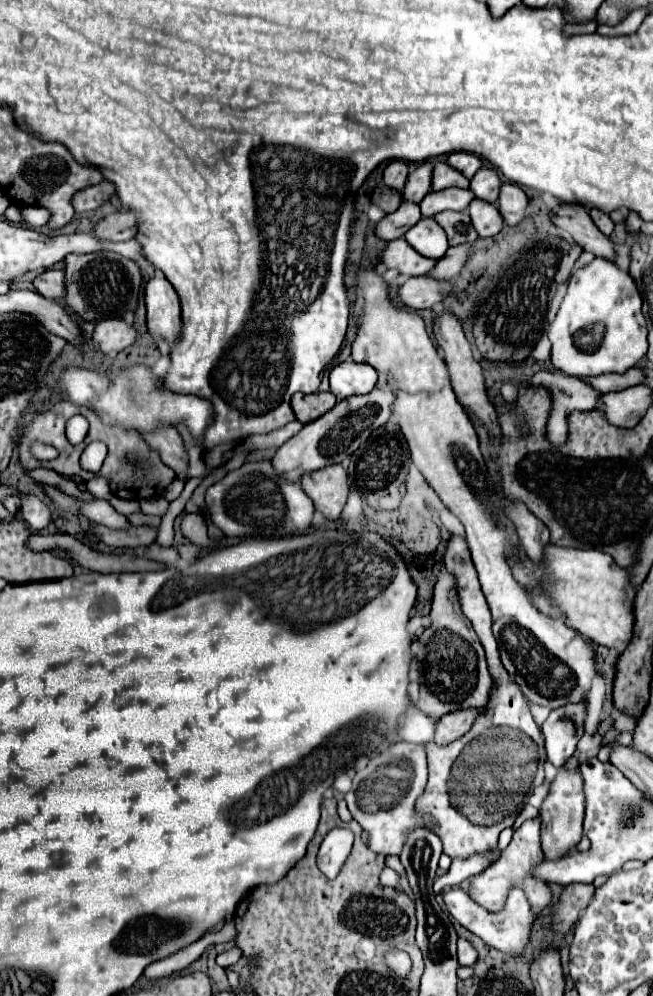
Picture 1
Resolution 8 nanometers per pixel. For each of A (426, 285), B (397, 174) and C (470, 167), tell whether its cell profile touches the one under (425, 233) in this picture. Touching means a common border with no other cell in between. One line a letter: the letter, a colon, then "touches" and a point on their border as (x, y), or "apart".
A: apart
B: apart
C: apart

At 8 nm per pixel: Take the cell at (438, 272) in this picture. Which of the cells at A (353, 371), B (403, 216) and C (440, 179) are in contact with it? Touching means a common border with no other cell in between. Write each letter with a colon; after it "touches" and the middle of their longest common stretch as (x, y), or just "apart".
A: apart
B: apart
C: apart

